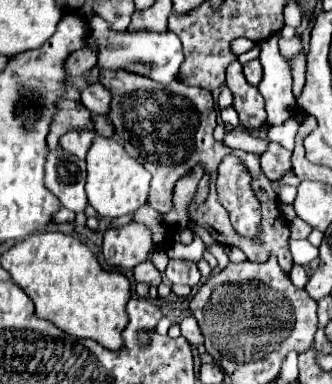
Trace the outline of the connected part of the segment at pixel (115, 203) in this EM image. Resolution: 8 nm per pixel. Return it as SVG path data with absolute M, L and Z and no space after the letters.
M96 134L86 156L86 166L88 166L88 178L86 178L88 204L100 216L118 218L122 214L136 212L140 206L146 204L150 174L148 170L144 170L142 164L138 164L126 154L124 146L116 138L102 138Z

